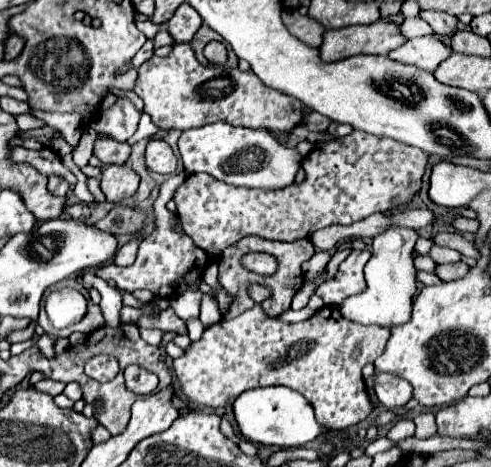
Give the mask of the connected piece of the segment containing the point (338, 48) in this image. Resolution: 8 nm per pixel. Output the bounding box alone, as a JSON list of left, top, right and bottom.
[321,21,407,61]

